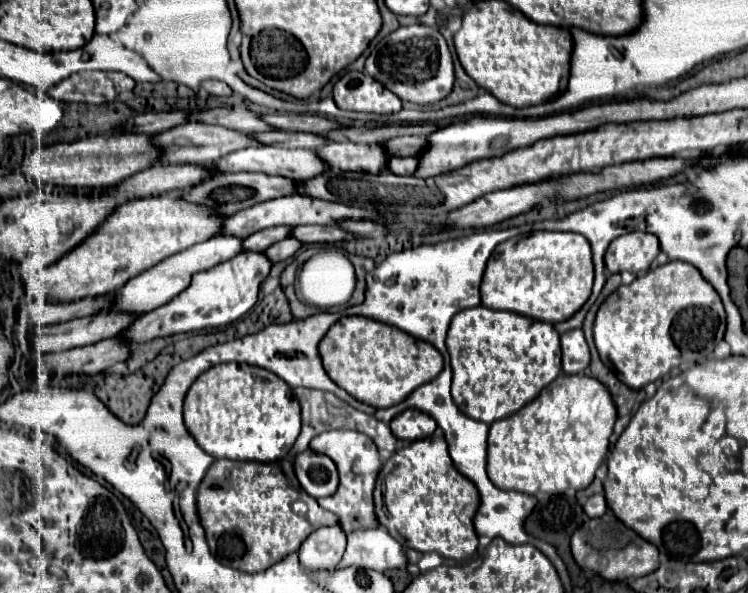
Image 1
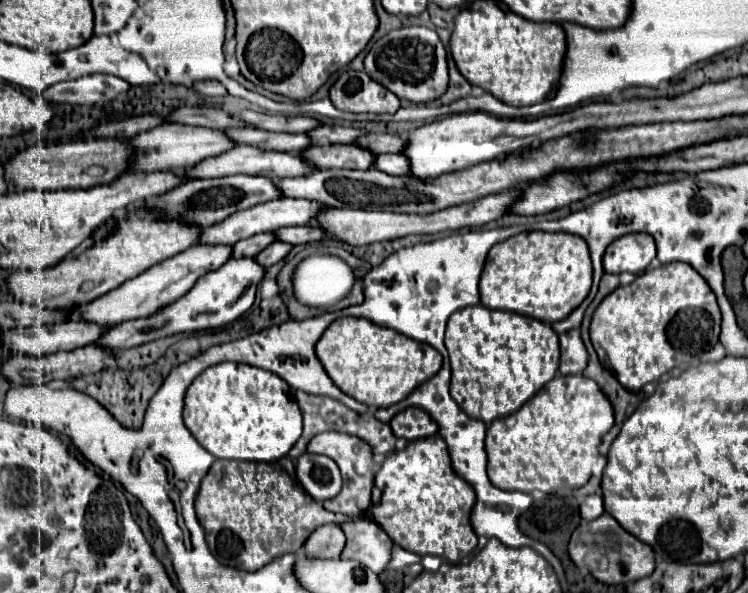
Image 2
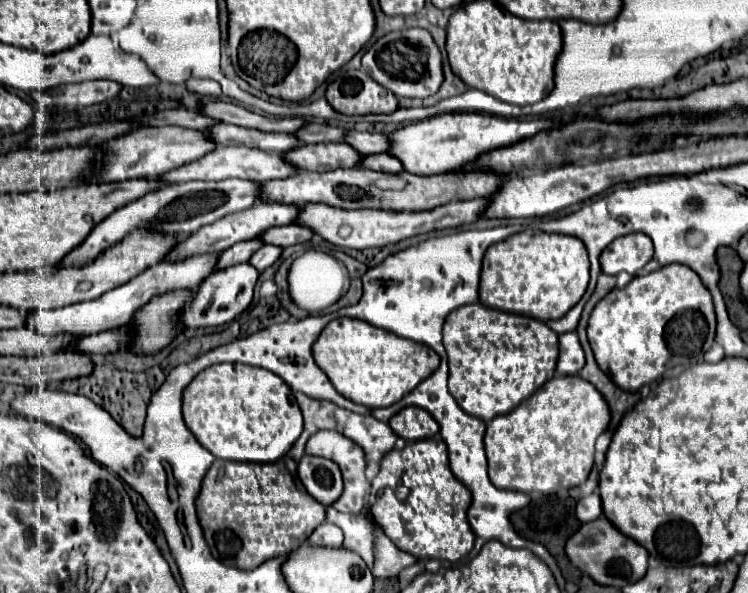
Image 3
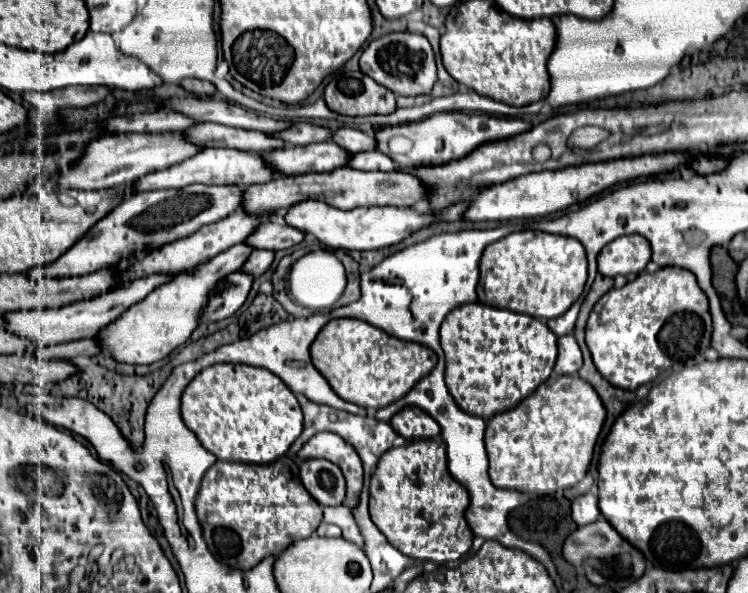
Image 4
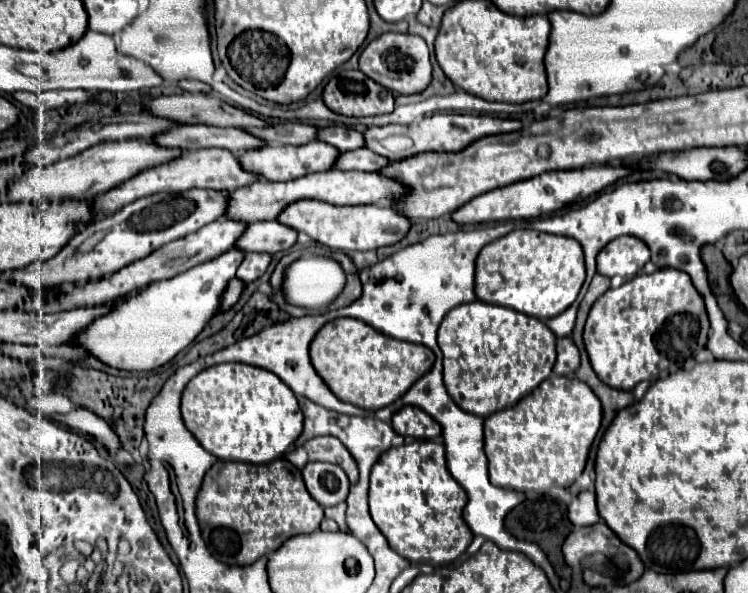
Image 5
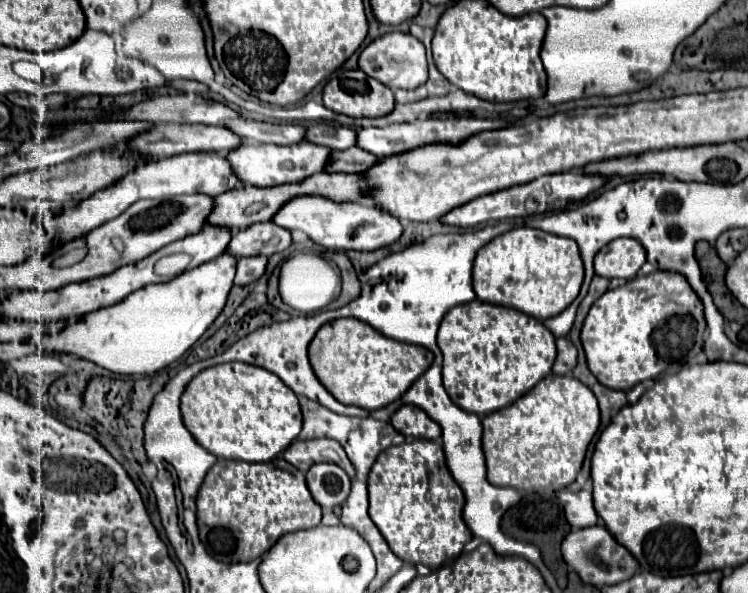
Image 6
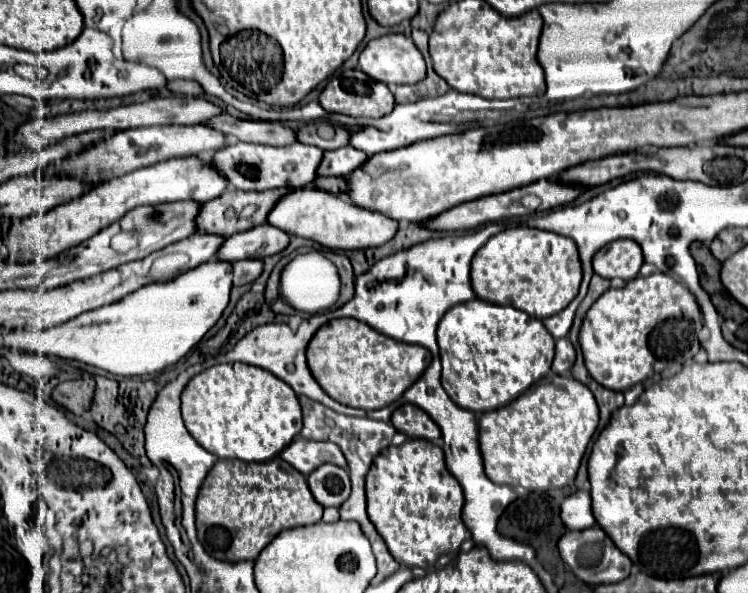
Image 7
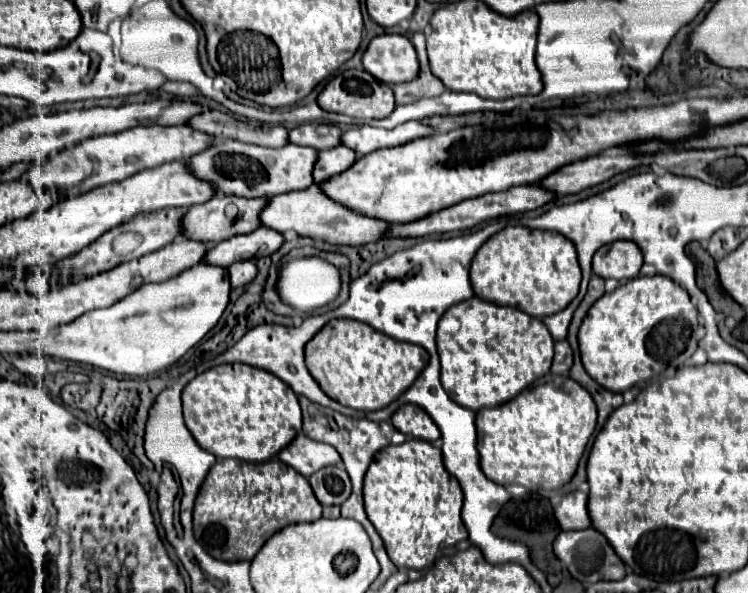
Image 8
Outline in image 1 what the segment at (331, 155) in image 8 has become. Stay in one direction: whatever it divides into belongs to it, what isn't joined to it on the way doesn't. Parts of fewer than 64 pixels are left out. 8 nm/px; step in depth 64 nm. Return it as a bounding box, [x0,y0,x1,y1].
[388,156,418,176]

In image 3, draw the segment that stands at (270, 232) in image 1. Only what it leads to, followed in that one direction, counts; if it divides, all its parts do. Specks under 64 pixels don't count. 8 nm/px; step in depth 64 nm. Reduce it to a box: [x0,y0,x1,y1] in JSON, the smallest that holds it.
[218,238,264,268]

